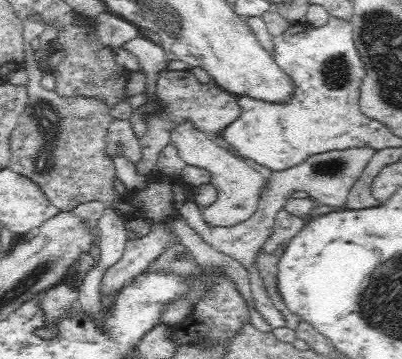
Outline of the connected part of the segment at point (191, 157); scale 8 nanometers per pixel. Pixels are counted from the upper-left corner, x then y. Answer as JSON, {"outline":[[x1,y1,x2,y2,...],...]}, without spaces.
{"outline":[[185,118,173,125,173,129,168,131,168,136,175,144,179,157,189,165,202,167,209,172,211,184,215,186,217,195,215,203,209,207,197,207,199,218,209,226,233,226,249,219,255,213,255,202,264,195,264,190,268,185,269,172,255,171,251,163,247,163,244,158,235,156,223,146,219,146,217,141,205,135,205,132,195,127,189,118]]}

